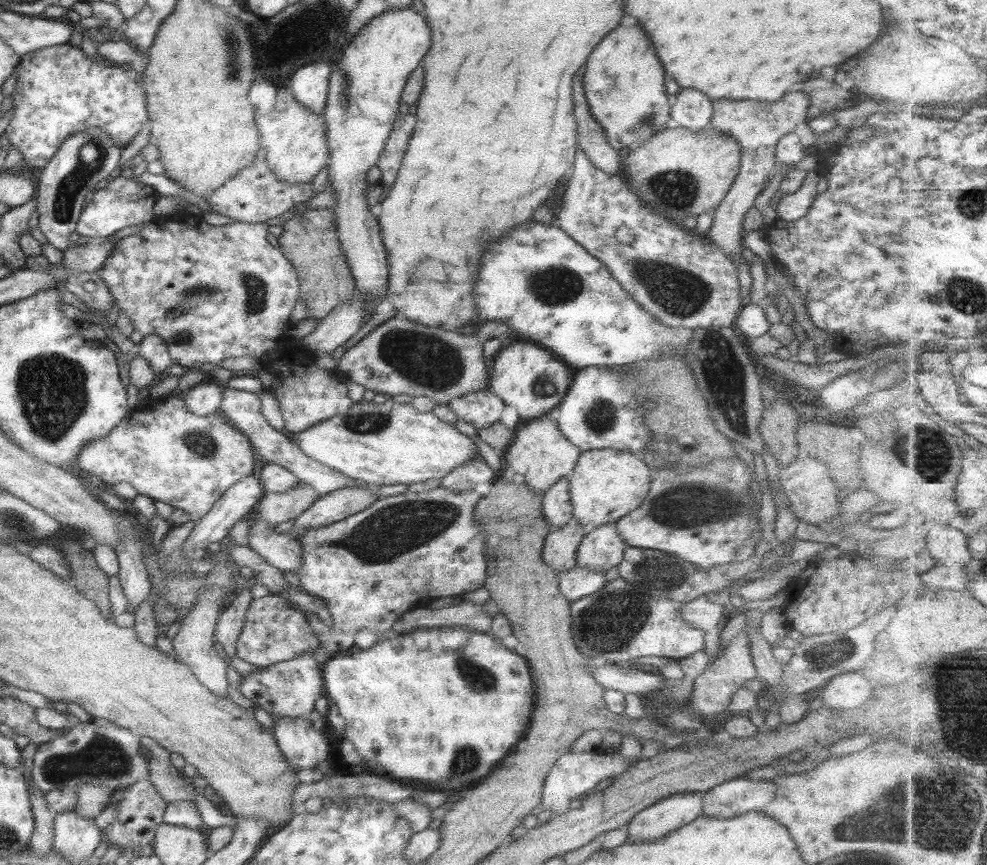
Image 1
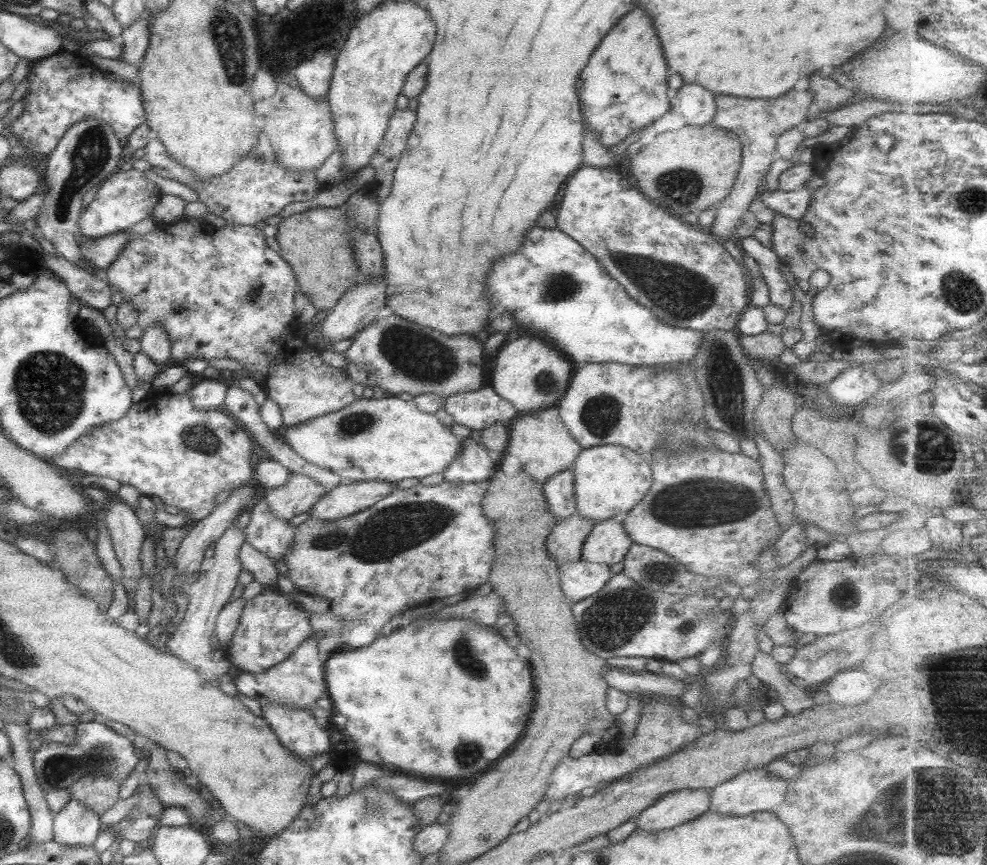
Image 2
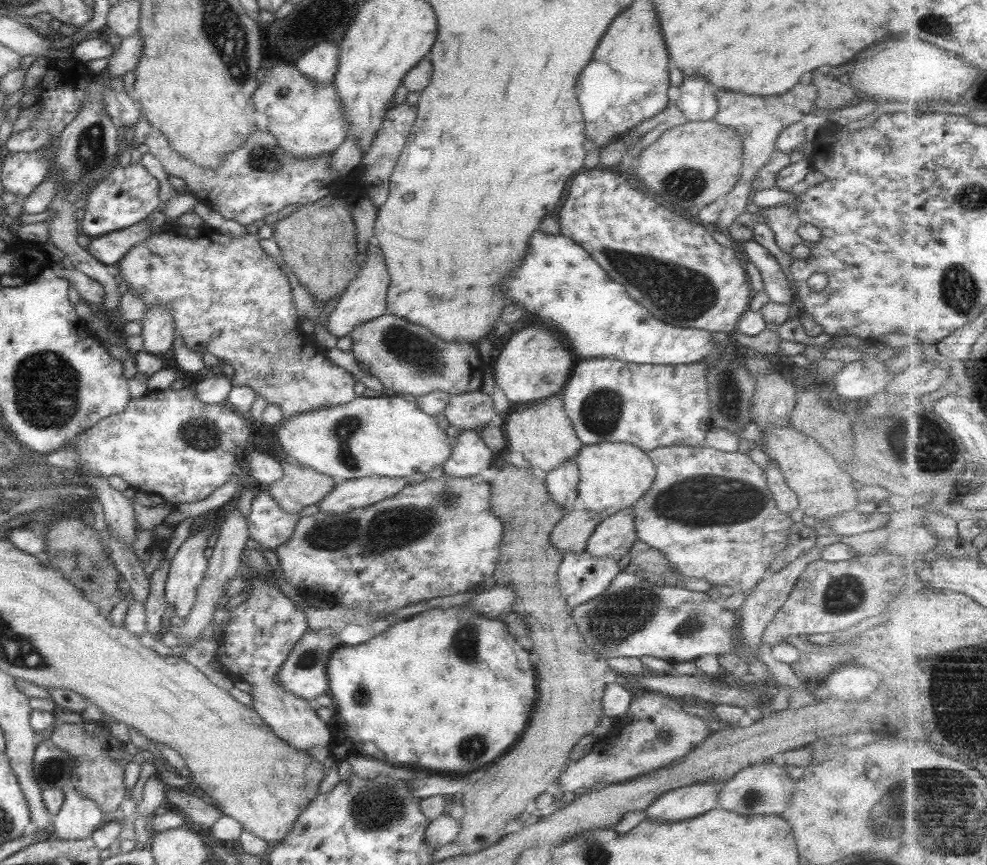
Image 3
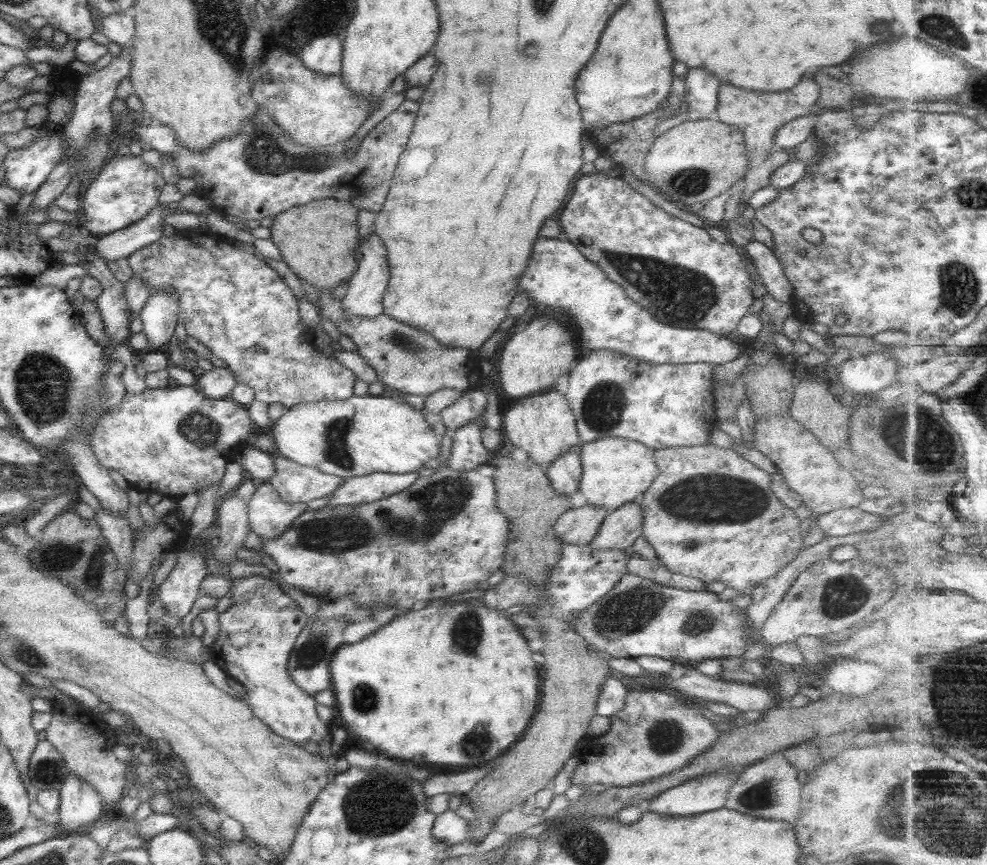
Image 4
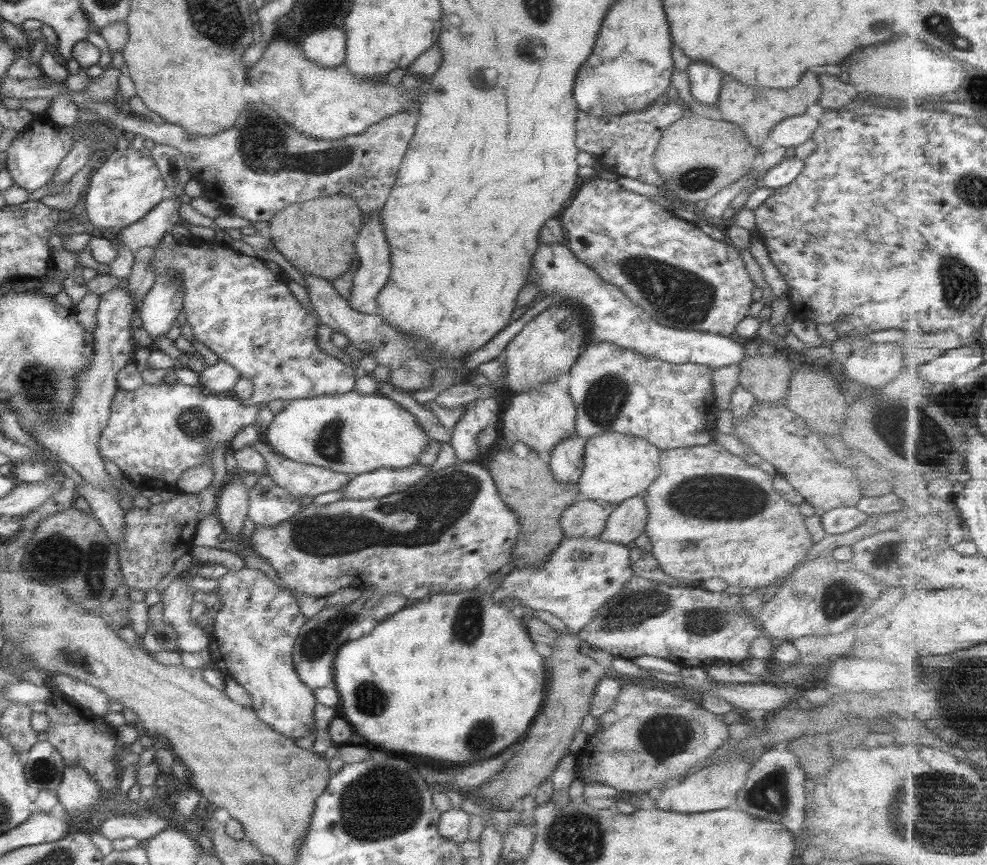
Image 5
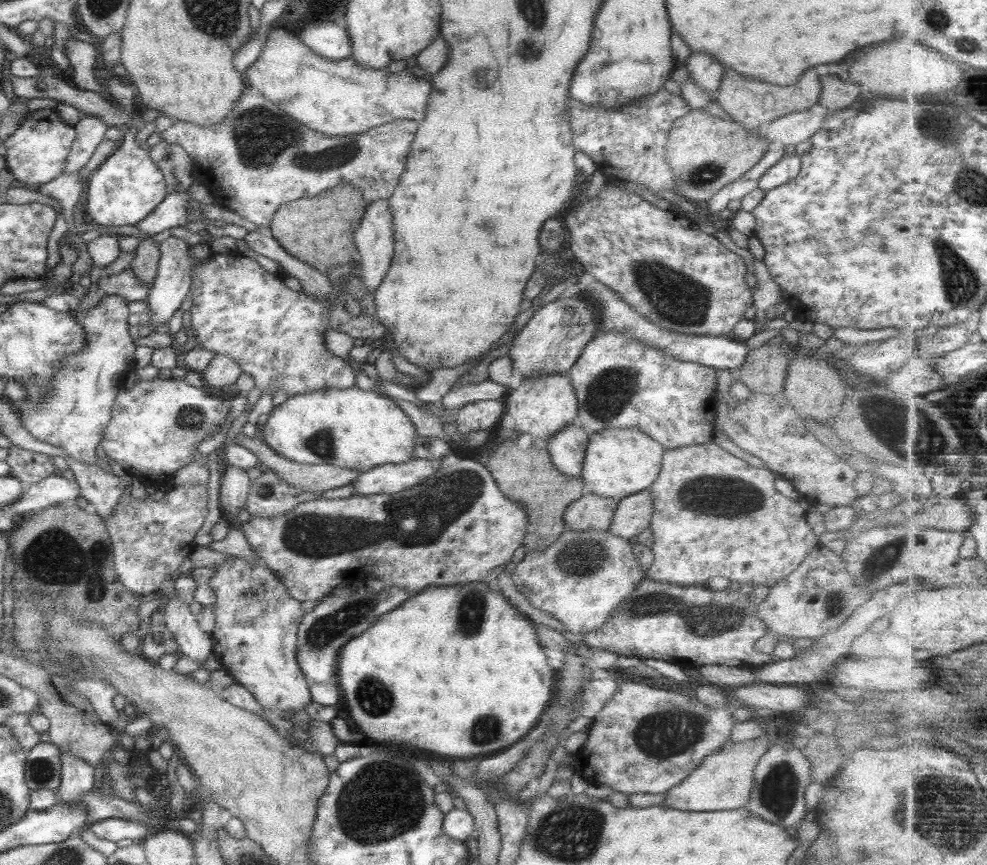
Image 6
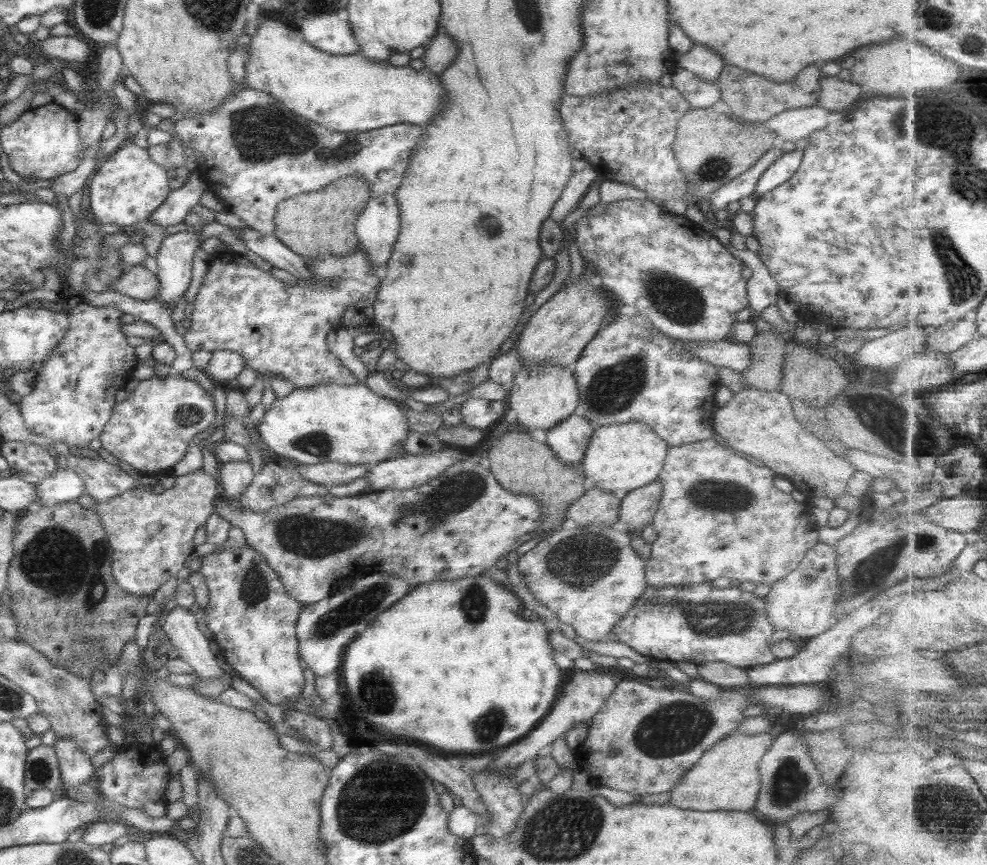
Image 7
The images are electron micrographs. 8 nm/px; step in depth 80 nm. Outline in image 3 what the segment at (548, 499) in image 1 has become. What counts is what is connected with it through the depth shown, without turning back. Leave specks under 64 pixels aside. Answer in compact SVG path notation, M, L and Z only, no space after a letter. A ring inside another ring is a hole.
M574 459L566 460L564 464L556 466L542 476L548 497L563 514L567 514L575 500L578 483L578 470Z

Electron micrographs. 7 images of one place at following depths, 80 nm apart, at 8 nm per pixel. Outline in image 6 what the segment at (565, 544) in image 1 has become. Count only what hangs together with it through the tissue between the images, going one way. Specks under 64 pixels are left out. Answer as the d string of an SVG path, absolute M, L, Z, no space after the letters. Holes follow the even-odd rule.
M584 492L565 508L562 515L565 530L608 530L616 506L617 501L613 498L601 498Z

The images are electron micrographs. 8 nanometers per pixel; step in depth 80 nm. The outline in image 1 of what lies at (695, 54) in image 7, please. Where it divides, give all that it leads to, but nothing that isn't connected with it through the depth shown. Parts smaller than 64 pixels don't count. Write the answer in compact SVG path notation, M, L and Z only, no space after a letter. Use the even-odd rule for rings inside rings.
M679 89L675 102L670 106L670 118L677 126L691 132L709 127L712 113L712 102L698 90Z

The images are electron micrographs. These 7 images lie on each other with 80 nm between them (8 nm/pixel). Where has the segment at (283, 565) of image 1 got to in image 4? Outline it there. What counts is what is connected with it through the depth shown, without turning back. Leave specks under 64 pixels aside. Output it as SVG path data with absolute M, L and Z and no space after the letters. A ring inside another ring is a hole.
M268 481L257 482L246 504L248 530L262 540L283 534L307 508L305 503L283 503Z

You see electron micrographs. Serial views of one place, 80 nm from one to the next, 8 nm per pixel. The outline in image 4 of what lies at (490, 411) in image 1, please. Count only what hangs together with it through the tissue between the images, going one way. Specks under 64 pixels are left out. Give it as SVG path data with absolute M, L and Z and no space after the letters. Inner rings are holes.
M471 389L463 393L459 399L438 412L447 432L452 432L466 422L482 416L485 410L486 398L483 391Z

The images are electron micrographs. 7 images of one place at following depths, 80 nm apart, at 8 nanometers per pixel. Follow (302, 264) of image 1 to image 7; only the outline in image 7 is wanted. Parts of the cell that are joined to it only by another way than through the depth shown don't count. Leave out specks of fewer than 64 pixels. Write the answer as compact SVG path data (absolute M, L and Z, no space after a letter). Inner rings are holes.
M344 176L325 185L321 190L307 192L278 202L273 223L273 235L289 251L305 261L321 255L345 257L357 250L354 224L370 199L365 181L358 176Z

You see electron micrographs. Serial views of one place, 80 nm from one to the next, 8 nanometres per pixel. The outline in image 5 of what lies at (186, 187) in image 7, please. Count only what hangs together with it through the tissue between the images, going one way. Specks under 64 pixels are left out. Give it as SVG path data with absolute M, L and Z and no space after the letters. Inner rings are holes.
M165 196L141 220L110 235L109 240L115 252L120 246L132 254L144 247L155 247L161 242L163 234L177 224L185 227L194 238L211 241L215 235L212 228L195 226L179 217L177 208L183 199Z

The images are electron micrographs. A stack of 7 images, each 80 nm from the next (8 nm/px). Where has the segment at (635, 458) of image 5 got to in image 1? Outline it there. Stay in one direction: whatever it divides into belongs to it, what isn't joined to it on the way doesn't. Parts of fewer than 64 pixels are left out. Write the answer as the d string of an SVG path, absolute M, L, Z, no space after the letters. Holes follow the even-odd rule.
M607 448L579 453L571 472L566 477L571 514L584 534L602 524L616 522L639 506L647 494L651 479L651 470L641 458Z

